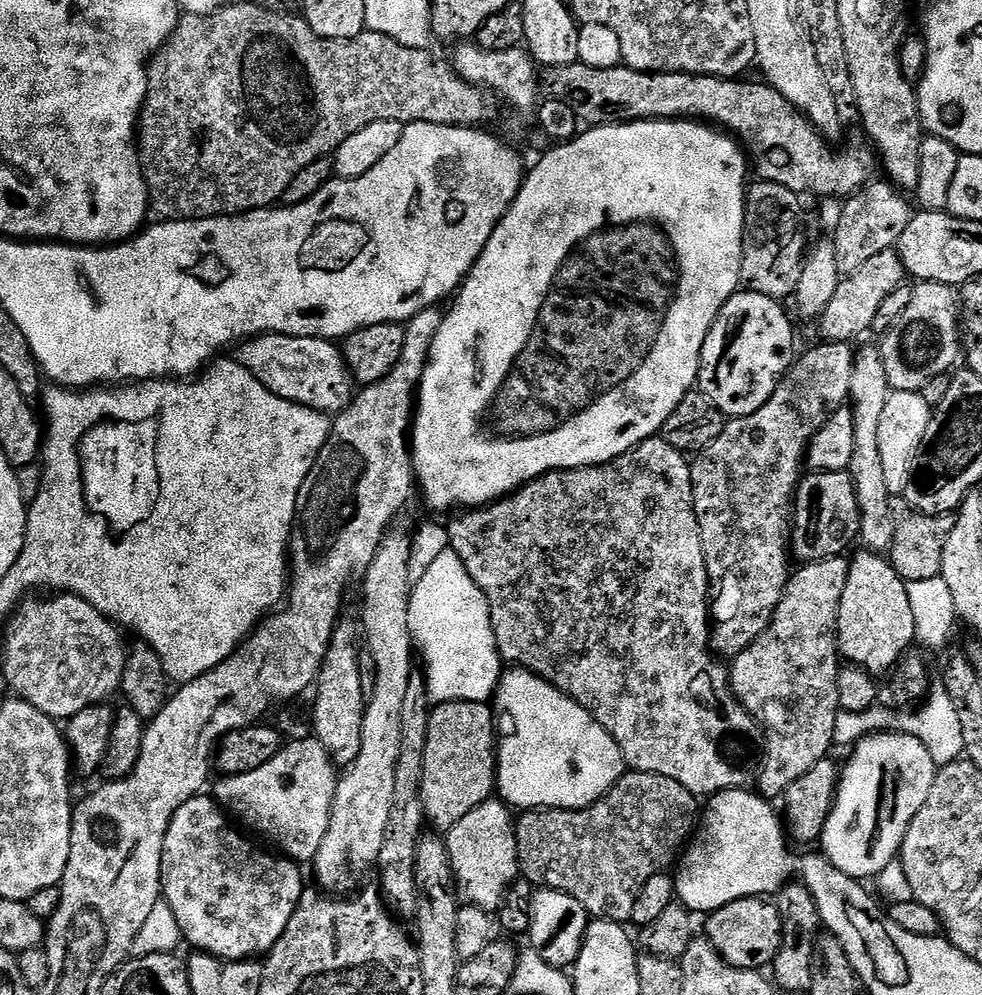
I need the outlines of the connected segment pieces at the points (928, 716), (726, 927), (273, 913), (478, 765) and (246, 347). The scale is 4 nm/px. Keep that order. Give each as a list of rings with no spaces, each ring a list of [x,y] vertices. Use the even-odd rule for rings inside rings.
[[[942,682],[931,685],[926,699],[917,707],[917,712],[897,710],[891,706],[875,706],[862,713],[840,711],[834,722],[835,743],[855,746],[869,734],[877,732],[906,732],[918,738],[926,746],[930,758],[934,758],[937,766],[953,764],[965,755],[966,745],[962,742],[962,722],[958,722],[958,710],[954,710],[954,702],[950,702],[950,694],[946,694],[946,686]]]
[[[747,896],[722,906],[717,912],[711,913],[707,920],[706,939],[714,951],[730,966],[764,970],[775,960],[782,942],[782,918],[775,903]]]
[[[201,794],[190,798],[174,814],[170,826],[166,830],[166,842],[162,846],[162,866],[160,867],[160,891],[162,893],[163,903],[174,910],[174,918],[178,918],[181,937],[193,944],[193,949],[201,952],[209,952],[211,956],[216,956],[220,960],[250,960],[253,958],[263,957],[271,952],[273,946],[282,938],[286,926],[296,909],[296,903],[302,898],[306,890],[304,876],[300,873],[301,865],[297,861],[285,858],[283,855],[271,856],[268,852],[263,852],[260,848],[255,848],[238,829],[232,828],[232,824],[227,820],[225,809],[211,795]]]
[[[446,702],[433,707],[426,734],[426,754],[422,770],[422,786],[420,797],[424,807],[424,818],[429,825],[433,824],[435,831],[447,834],[451,828],[458,826],[470,810],[482,806],[493,799],[496,788],[496,765],[498,763],[498,720],[494,715],[491,703],[485,702]]]
[[[265,332],[263,336],[253,336],[251,340],[245,340],[235,352],[236,363],[250,370],[250,374],[254,374],[254,378],[258,378],[258,382],[262,382],[266,390],[270,390],[270,394],[278,394],[278,398],[286,398],[286,402],[301,404],[325,414],[339,414],[352,402],[354,381],[339,343],[326,340],[322,336],[287,336]]]

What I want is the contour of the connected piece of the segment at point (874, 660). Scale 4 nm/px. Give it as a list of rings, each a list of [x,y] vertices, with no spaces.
[[[860,550],[856,557],[851,557],[848,565],[846,590],[842,590],[836,619],[839,655],[849,665],[864,668],[868,673],[888,674],[913,647],[916,639],[914,615],[903,578],[894,570],[891,559],[878,552]]]

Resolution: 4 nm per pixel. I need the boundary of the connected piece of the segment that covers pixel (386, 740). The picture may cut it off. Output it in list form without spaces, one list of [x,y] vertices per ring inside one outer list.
[[[390,532],[379,544],[374,561],[362,577],[364,598],[360,625],[365,649],[372,654],[376,665],[376,686],[365,703],[358,758],[347,765],[339,777],[328,828],[312,861],[317,885],[325,893],[336,896],[349,893],[346,891],[356,878],[376,864],[394,800],[395,771],[402,742],[403,699],[414,670],[409,574],[412,540],[408,534],[395,532]]]

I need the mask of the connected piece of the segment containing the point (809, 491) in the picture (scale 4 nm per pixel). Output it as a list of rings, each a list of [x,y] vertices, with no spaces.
[[[812,472],[801,479],[796,488],[792,510],[790,552],[804,564],[844,556],[860,534],[860,511],[854,482],[848,472]]]

